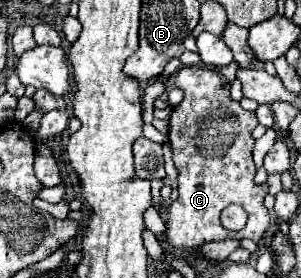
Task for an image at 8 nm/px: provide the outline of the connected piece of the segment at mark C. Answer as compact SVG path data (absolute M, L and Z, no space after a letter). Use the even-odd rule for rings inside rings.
M184 66L176 74L174 84L184 92L184 100L174 106L170 116L168 138L178 171L178 200L170 202L168 212L164 214L168 242L186 250L196 250L210 240L226 238L250 238L258 242L270 226L270 212L264 208L268 186L254 184L254 138L250 134L258 126L256 114L234 102L230 98L230 86L222 74L206 66ZM180 76L190 78L180 82ZM232 202L242 204L242 208L248 212L248 224L240 232L230 232L220 224L222 208L230 206Z

